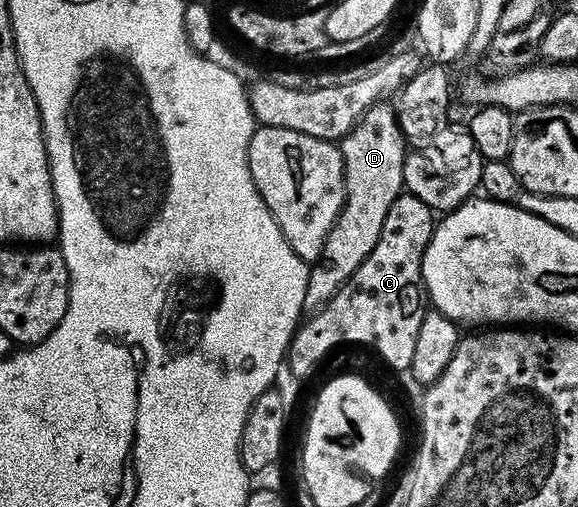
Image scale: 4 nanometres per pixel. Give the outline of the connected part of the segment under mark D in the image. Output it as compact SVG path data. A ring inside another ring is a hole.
M378 102L340 139L345 165L345 203L323 244L320 258L309 266L307 292L303 296L306 311L320 310L354 281L359 264L379 244L383 220L387 220L391 204L403 193L407 139L398 122L398 111L387 103Z

